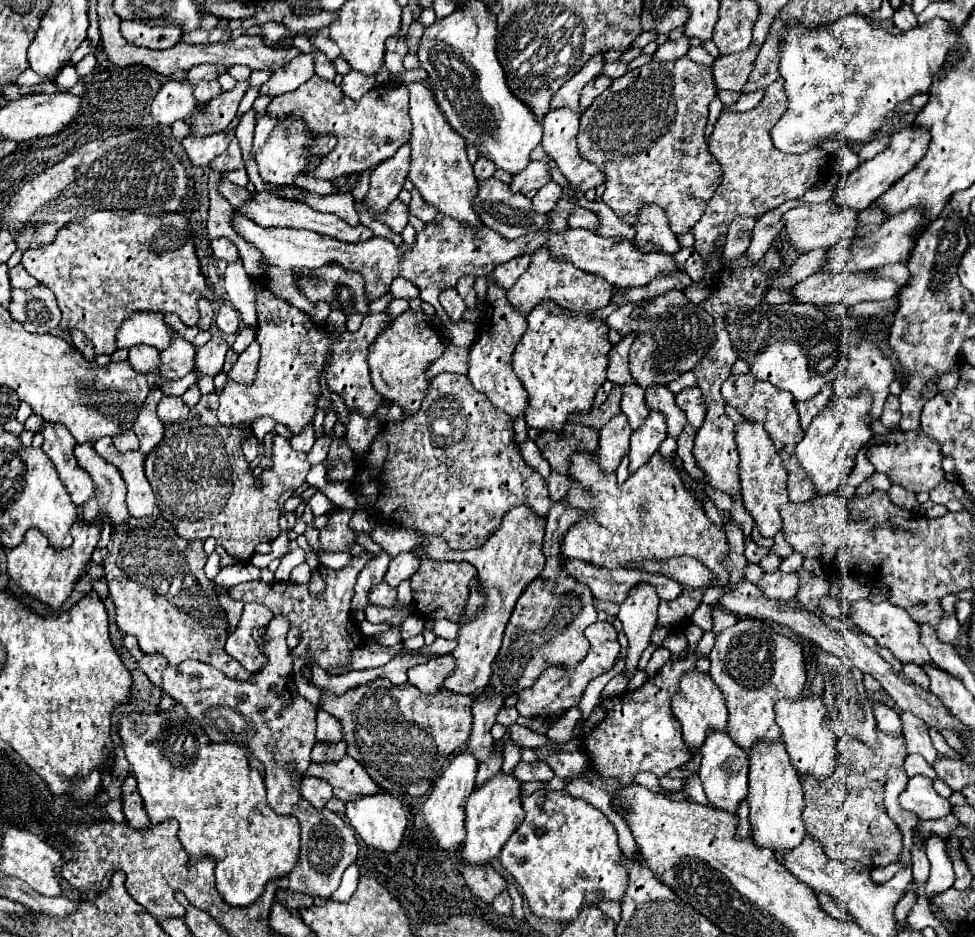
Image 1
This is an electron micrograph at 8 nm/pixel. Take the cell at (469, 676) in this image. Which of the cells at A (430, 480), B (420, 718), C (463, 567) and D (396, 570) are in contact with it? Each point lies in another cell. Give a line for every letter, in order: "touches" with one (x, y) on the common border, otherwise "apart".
A: touches (446, 541)
B: touches (460, 692)
C: touches (449, 560)
D: touches (401, 552)

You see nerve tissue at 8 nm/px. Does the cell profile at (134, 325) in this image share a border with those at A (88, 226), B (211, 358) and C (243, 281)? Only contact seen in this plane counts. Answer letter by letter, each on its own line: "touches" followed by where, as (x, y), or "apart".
A: touches (128, 317)
B: apart
C: apart

